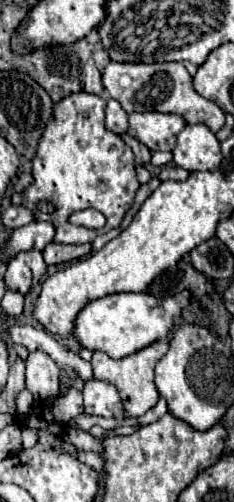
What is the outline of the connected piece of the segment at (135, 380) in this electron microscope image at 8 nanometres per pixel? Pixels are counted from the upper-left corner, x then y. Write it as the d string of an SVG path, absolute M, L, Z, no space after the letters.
M153 342L149 346L145 346L143 350L131 354L131 356L125 356L121 360L115 360L115 358L109 358L107 354L103 352L93 352L93 358L91 358L91 364L93 364L93 374L95 378L99 380L107 380L111 384L117 386L121 398L123 398L123 406L125 406L125 412L129 418L133 416L143 416L147 410L151 410L157 400L159 400L159 392L155 388L155 382L153 382L153 370L155 370L155 364L163 358L163 354L167 352L167 346L161 344L161 342Z

